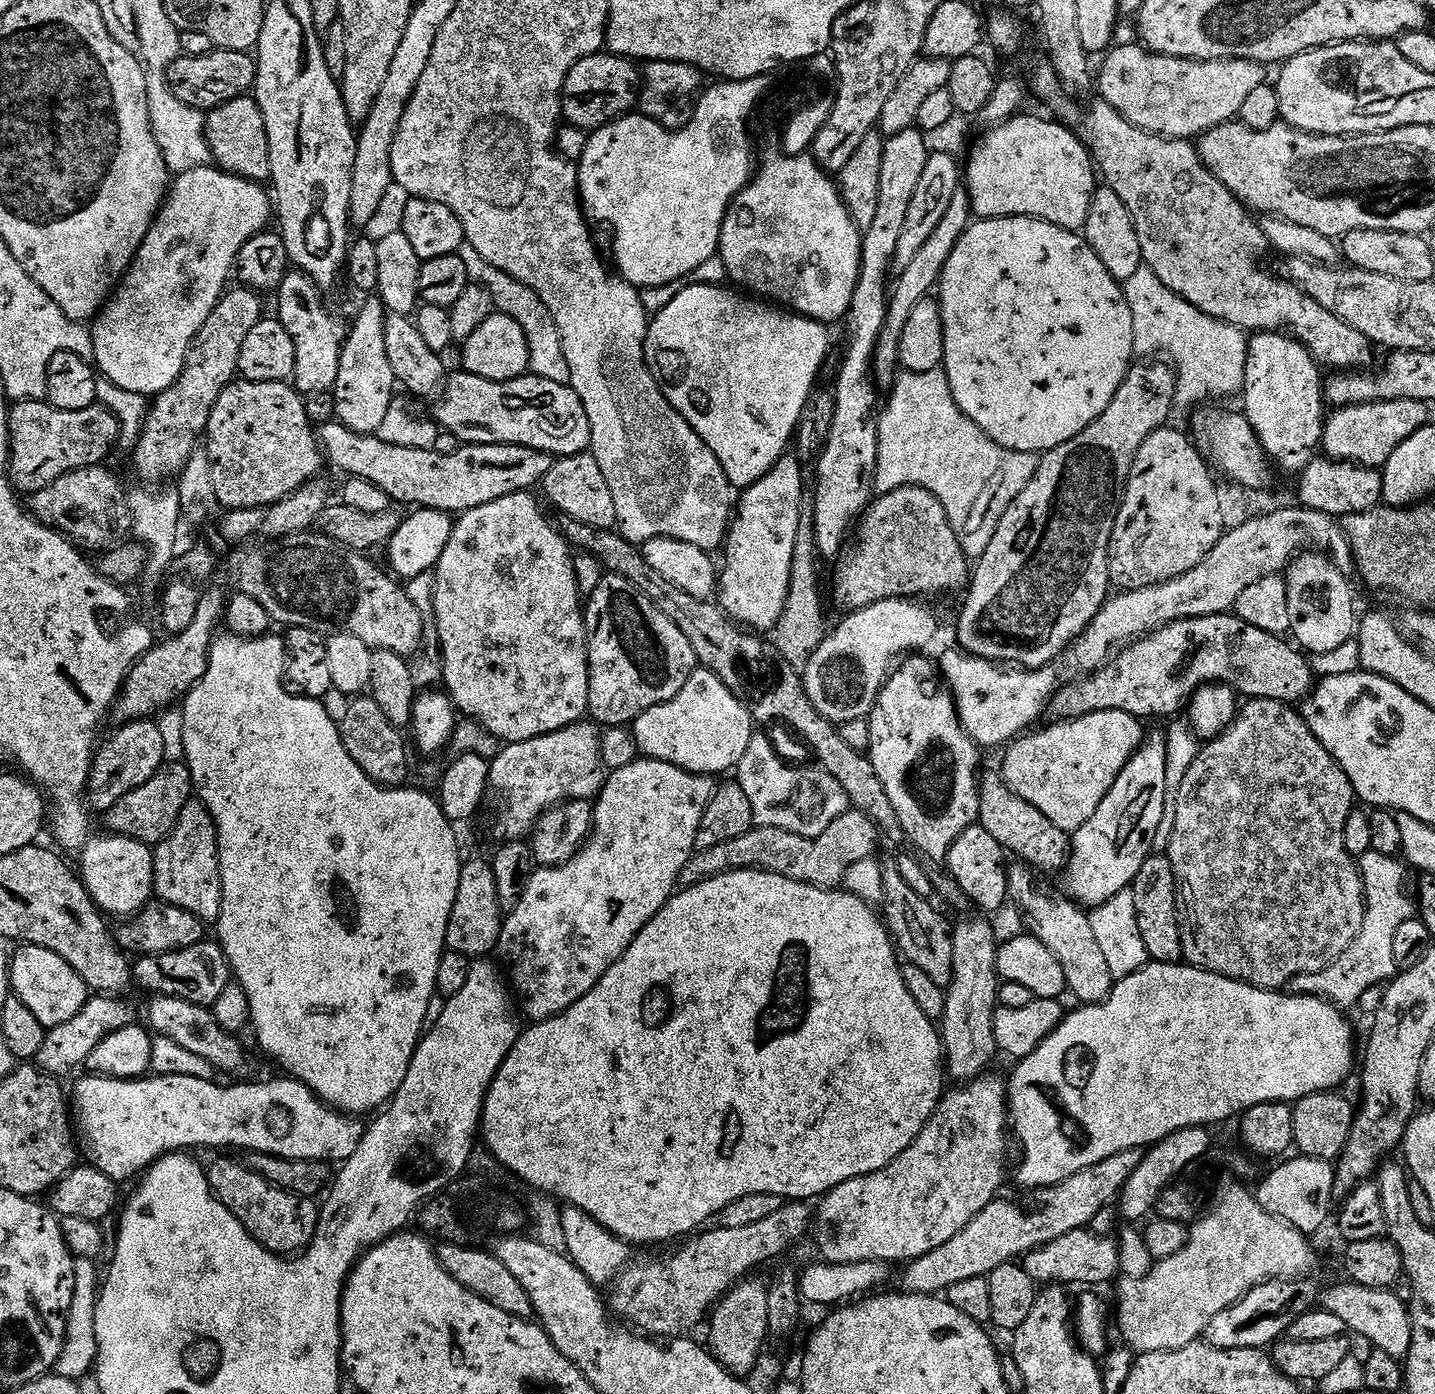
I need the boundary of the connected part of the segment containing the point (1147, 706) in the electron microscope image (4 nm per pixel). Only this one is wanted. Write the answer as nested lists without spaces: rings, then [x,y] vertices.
[[[1234,612],[1224,613],[1222,615],[1203,615],[1202,618],[1190,618],[1190,619],[1178,619],[1172,623],[1168,623],[1164,627],[1160,627],[1158,630],[1151,632],[1148,636],[1141,637],[1139,640],[1133,640],[1131,644],[1120,649],[1103,668],[1099,668],[1097,672],[1085,675],[1077,684],[1065,683],[1063,687],[1057,691],[1053,696],[1050,705],[1051,715],[1054,716],[1057,721],[1074,720],[1082,715],[1088,715],[1094,711],[1108,711],[1108,710],[1120,710],[1125,711],[1126,714],[1139,717],[1147,720],[1147,718],[1154,718],[1156,716],[1168,716],[1167,718],[1177,715],[1180,711],[1189,703],[1192,696],[1195,695],[1197,689],[1204,687],[1208,683],[1221,683],[1226,684],[1232,688],[1239,695],[1243,694],[1249,699],[1259,700],[1280,700],[1286,704],[1295,705],[1303,703],[1307,699],[1309,693],[1312,692],[1316,684],[1316,677],[1313,674],[1309,659],[1299,650],[1296,649],[1290,642],[1286,642],[1281,636],[1267,634],[1264,630],[1259,630],[1256,626],[1251,626],[1248,622],[1243,622],[1238,618]]]

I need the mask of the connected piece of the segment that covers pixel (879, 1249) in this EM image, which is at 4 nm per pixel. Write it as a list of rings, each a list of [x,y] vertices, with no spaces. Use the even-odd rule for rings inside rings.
[[[983,1074],[973,1080],[961,1083],[956,1089],[945,1091],[940,1097],[940,1105],[934,1110],[934,1114],[926,1122],[924,1129],[918,1134],[918,1138],[894,1162],[887,1164],[882,1170],[878,1170],[869,1176],[859,1176],[850,1182],[842,1182],[842,1186],[832,1189],[819,1201],[814,1212],[814,1236],[816,1232],[816,1248],[820,1251],[819,1259],[830,1264],[850,1264],[852,1262],[874,1262],[875,1260],[886,1260],[897,1262],[911,1262],[930,1254],[930,1250],[938,1250],[945,1242],[950,1242],[958,1230],[962,1230],[992,1200],[1001,1195],[1000,1187],[1004,1184],[1004,1155],[1008,1152],[1008,1136],[1010,1140],[1010,1117],[1008,1114],[1008,1090],[1005,1077],[990,1076]]]

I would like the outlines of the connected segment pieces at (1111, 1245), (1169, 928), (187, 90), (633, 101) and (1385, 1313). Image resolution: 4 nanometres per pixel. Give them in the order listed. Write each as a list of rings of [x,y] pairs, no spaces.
[[[1088,1228],[1070,1230],[1070,1234],[1062,1234],[1062,1238],[1046,1246],[1038,1246],[1033,1252],[1027,1252],[1022,1257],[1022,1267],[1040,1286],[1096,1286],[1092,1284],[1108,1283],[1111,1285],[1120,1276],[1118,1243],[1113,1237],[1099,1236]]]
[[[1153,854],[1146,862],[1142,862],[1142,870],[1138,870],[1130,889],[1137,910],[1139,933],[1146,944],[1149,961],[1157,964],[1181,963],[1184,960],[1184,947],[1180,933],[1176,875],[1167,855]]]
[[[213,50],[201,56],[182,54],[170,65],[166,75],[170,90],[178,102],[186,102],[186,106],[191,108],[211,110],[253,91],[256,62],[247,52]]]
[[[607,50],[582,58],[566,74],[562,98],[562,116],[571,127],[595,130],[629,115],[637,107],[642,91],[642,72],[627,56],[614,56]]]
[[[1343,1282],[1319,1293],[1318,1304],[1330,1314],[1342,1320],[1344,1326],[1366,1338],[1375,1348],[1386,1351],[1391,1357],[1402,1360],[1407,1357],[1413,1340],[1412,1315],[1407,1303],[1399,1301],[1395,1291],[1367,1288],[1361,1284]]]

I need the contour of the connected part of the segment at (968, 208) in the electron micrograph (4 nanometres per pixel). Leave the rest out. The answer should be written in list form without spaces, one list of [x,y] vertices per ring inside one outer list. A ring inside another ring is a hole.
[[[967,191],[956,192],[953,200],[950,201],[950,206],[946,209],[946,214],[940,219],[938,227],[934,229],[934,234],[930,234],[930,239],[922,245],[922,250],[918,250],[918,255],[909,262],[906,270],[902,270],[895,277],[890,288],[886,322],[882,326],[882,334],[878,338],[878,346],[872,359],[874,380],[881,389],[891,389],[901,371],[900,343],[902,342],[902,330],[906,326],[907,320],[910,319],[910,310],[914,310],[914,306],[918,302],[933,295],[934,289],[939,285],[940,275],[946,262],[950,262],[950,254],[954,254],[954,246],[958,246],[958,238],[962,238],[962,234],[966,234],[968,225],[973,223],[973,220],[972,203]]]

